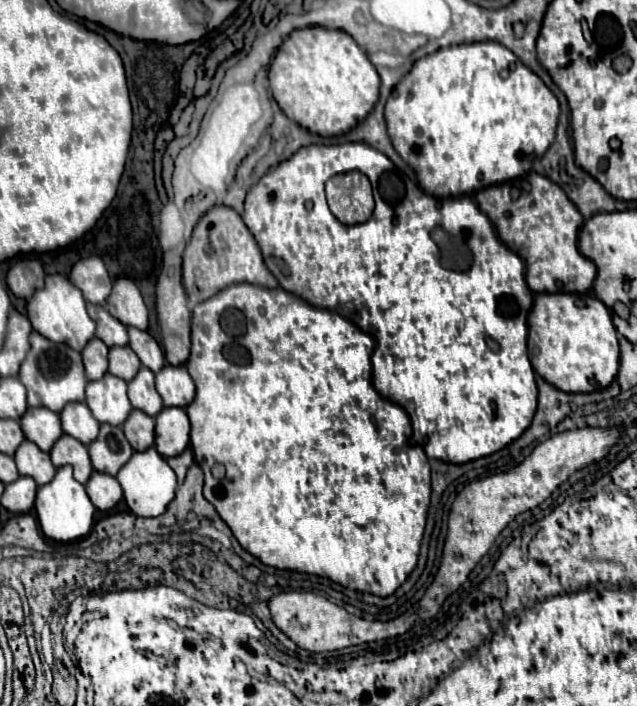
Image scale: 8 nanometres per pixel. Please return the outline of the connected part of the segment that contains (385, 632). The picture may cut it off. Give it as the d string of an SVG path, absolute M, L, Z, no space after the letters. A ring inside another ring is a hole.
M281 592L271 598L269 610L273 616L273 622L277 628L287 634L297 646L309 650L309 652L331 652L331 650L341 650L347 646L355 644L365 644L373 640L383 640L391 638L397 634L403 634L411 628L411 614L405 612L403 616L389 620L389 622L379 622L379 620L365 620L349 614L345 608L329 602L323 596L311 594L311 592Z

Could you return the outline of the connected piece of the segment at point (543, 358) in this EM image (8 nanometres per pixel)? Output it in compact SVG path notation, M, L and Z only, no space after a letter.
M591 292L587 294L537 294L533 306L527 316L529 326L529 360L535 372L551 382L559 390L567 392L591 392L607 388L619 370L619 342L617 330L611 322L609 308L595 298Z

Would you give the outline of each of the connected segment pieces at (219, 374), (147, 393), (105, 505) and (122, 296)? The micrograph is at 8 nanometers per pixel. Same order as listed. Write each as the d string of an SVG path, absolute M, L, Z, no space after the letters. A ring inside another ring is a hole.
M247 282L231 284L219 290L213 298L193 308L191 354L189 360L185 362L185 368L191 374L197 392L195 400L185 410L191 420L193 454L201 456L199 466L203 468L205 476L203 496L215 506L219 516L225 520L233 536L247 552L251 552L263 564L279 570L295 570L325 576L337 584L343 584L359 592L389 596L407 580L407 576L413 572L417 564L419 544L431 496L431 478L425 450L411 442L413 430L407 412L401 406L381 398L381 394L373 388L373 374L371 374L373 348L375 348L373 338L361 332L355 324L351 324L337 312L315 308L283 288L261 288ZM215 464L221 464L225 468L225 480L211 476L211 468Z
M141 366L137 376L127 384L127 392L129 392L129 400L131 400L133 408L143 410L149 416L157 416L159 410L163 408L163 400L159 398L157 390L155 390L153 372L145 366Z
M93 470L93 474L89 476L85 490L87 490L91 502L99 510L111 510L123 498L123 490L121 490L117 478L109 476L109 474L99 474L97 470Z
M115 278L113 290L107 298L107 310L125 326L147 330L147 306L139 288L129 278Z

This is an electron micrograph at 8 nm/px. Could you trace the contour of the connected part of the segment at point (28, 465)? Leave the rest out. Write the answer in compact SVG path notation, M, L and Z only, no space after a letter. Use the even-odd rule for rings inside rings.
M29 440L21 442L21 446L19 446L19 450L15 450L13 458L15 458L19 474L31 476L39 486L51 482L51 478L55 476L55 466L51 464L49 454L39 450L39 446L35 446Z

